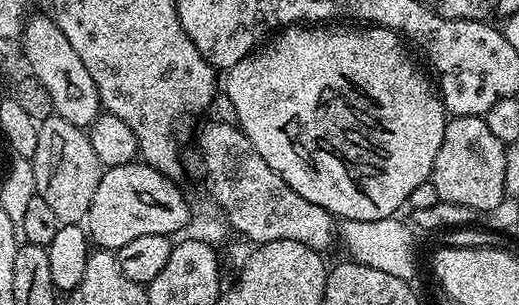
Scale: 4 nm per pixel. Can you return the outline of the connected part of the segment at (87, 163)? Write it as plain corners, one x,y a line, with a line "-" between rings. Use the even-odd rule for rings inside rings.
52,115
38,124
38,138
33,158
36,195
48,202
59,225
82,224
104,171
100,158
96,158
96,150
92,150
89,135
83,129
72,126
72,122

